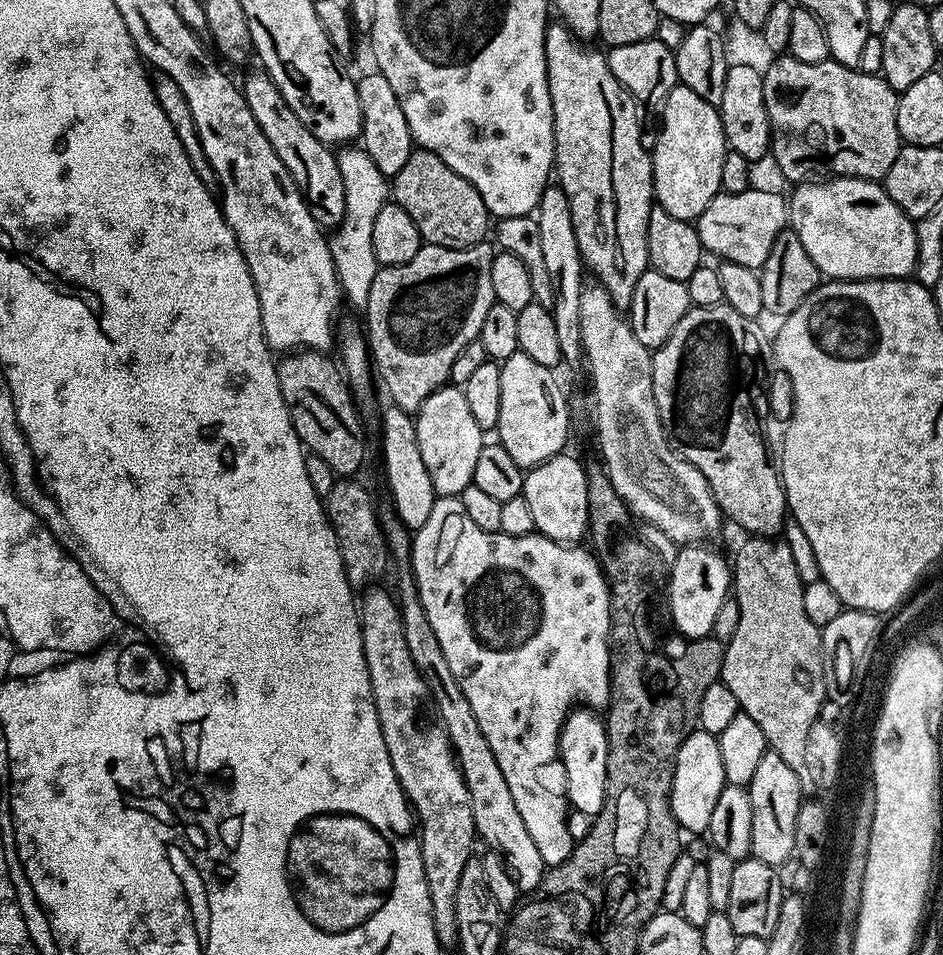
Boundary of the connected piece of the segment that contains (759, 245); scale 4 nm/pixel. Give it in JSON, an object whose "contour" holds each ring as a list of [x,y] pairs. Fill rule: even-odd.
{"contour":[[[751,187],[745,192],[721,190],[694,223],[705,253],[713,252],[721,256],[721,261],[759,270],[764,267],[766,258],[770,258],[770,250],[774,250],[778,234],[789,227],[790,204],[783,195]]]}

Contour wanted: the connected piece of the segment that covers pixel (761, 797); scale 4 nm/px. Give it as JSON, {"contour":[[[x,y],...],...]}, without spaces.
{"contour":[[[769,752],[764,755],[762,762],[758,762],[758,770],[747,786],[750,798],[750,842],[752,843],[751,855],[757,860],[773,866],[779,866],[794,856],[794,826],[798,817],[798,810],[802,803],[802,789],[800,780],[778,758],[778,754]]]}

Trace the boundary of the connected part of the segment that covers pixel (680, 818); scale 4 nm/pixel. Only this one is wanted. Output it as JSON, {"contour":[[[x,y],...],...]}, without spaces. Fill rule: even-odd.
{"contour":[[[692,731],[678,750],[676,768],[672,772],[672,813],[685,833],[707,833],[714,806],[718,806],[718,794],[722,794],[725,786],[722,754],[718,754],[716,737],[708,732]]]}

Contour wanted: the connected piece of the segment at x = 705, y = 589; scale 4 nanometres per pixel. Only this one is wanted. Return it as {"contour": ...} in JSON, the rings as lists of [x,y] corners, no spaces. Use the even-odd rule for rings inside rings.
{"contour":[[[707,543],[690,544],[677,551],[666,576],[666,597],[672,624],[681,637],[699,642],[704,636],[712,636],[712,627],[717,621],[722,604],[730,597],[734,584],[734,572],[724,561],[724,556]],[[692,639],[692,640],[691,640]]]}

